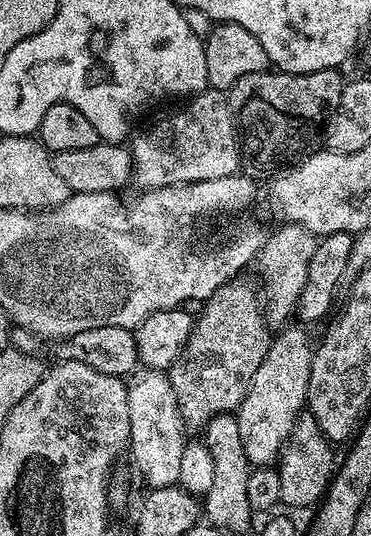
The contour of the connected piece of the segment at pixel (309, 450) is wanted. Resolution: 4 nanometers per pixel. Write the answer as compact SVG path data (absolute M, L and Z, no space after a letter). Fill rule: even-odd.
M300 413L289 433L283 452L280 453L277 460L277 468L279 467L279 499L285 506L312 506L311 508L314 508L327 494L327 487L330 485L332 474L337 467L337 455L335 459L335 455L331 450L333 450L333 444L330 439L325 437L325 433L321 433L321 425L317 425L317 421L310 413Z

